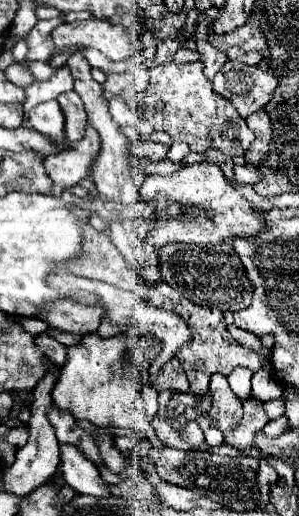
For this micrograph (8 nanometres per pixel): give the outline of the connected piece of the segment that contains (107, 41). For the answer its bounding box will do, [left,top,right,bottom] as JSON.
[51,17,143,61]

